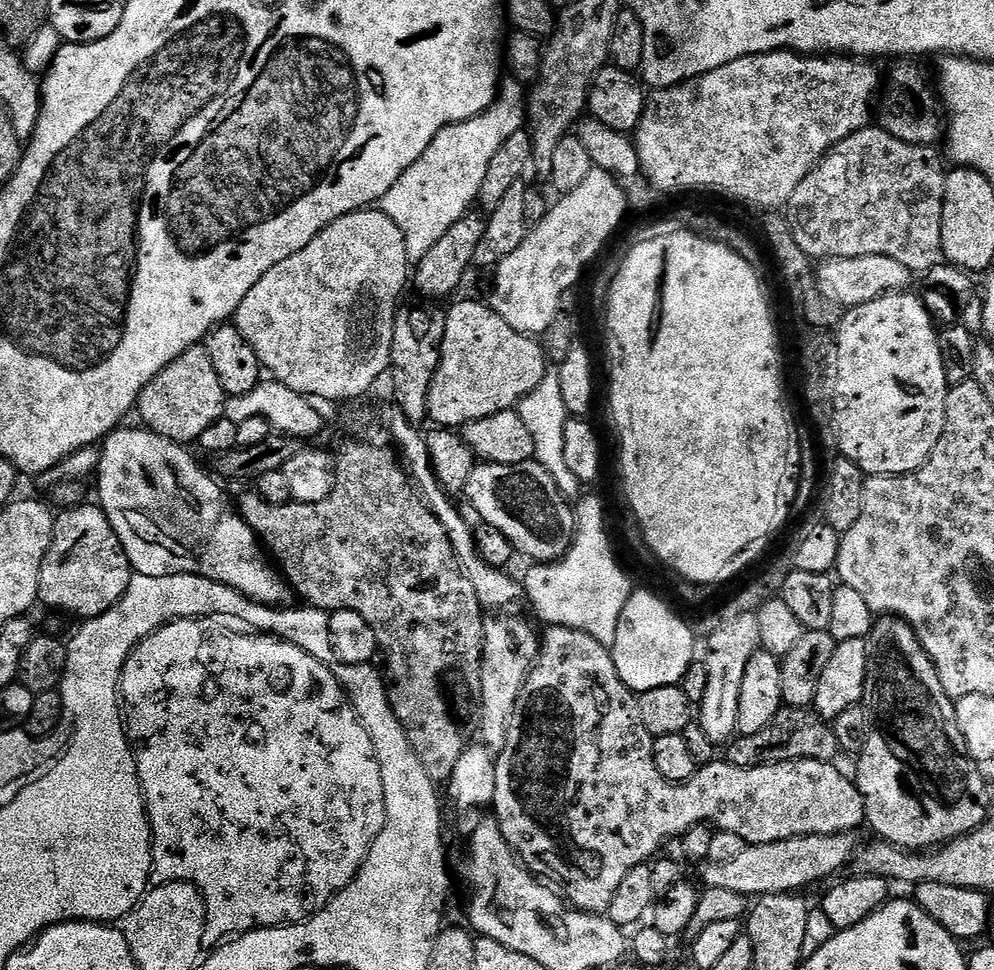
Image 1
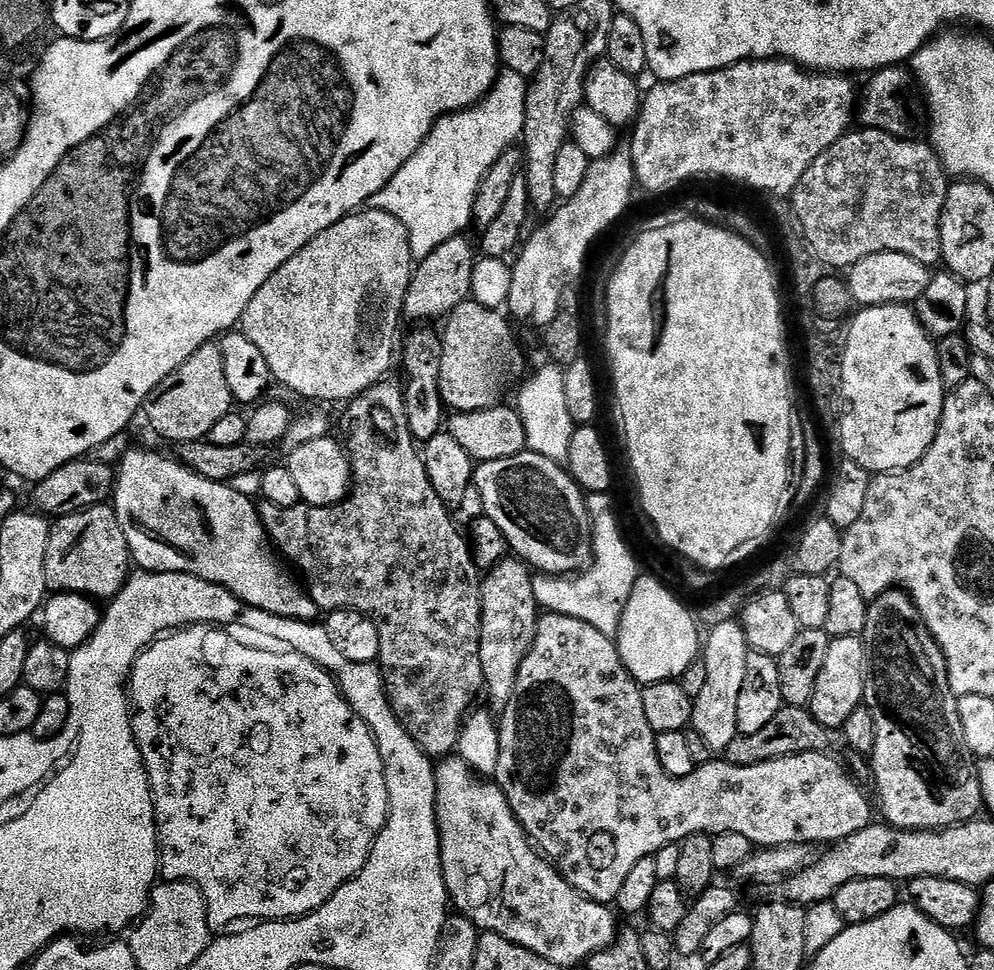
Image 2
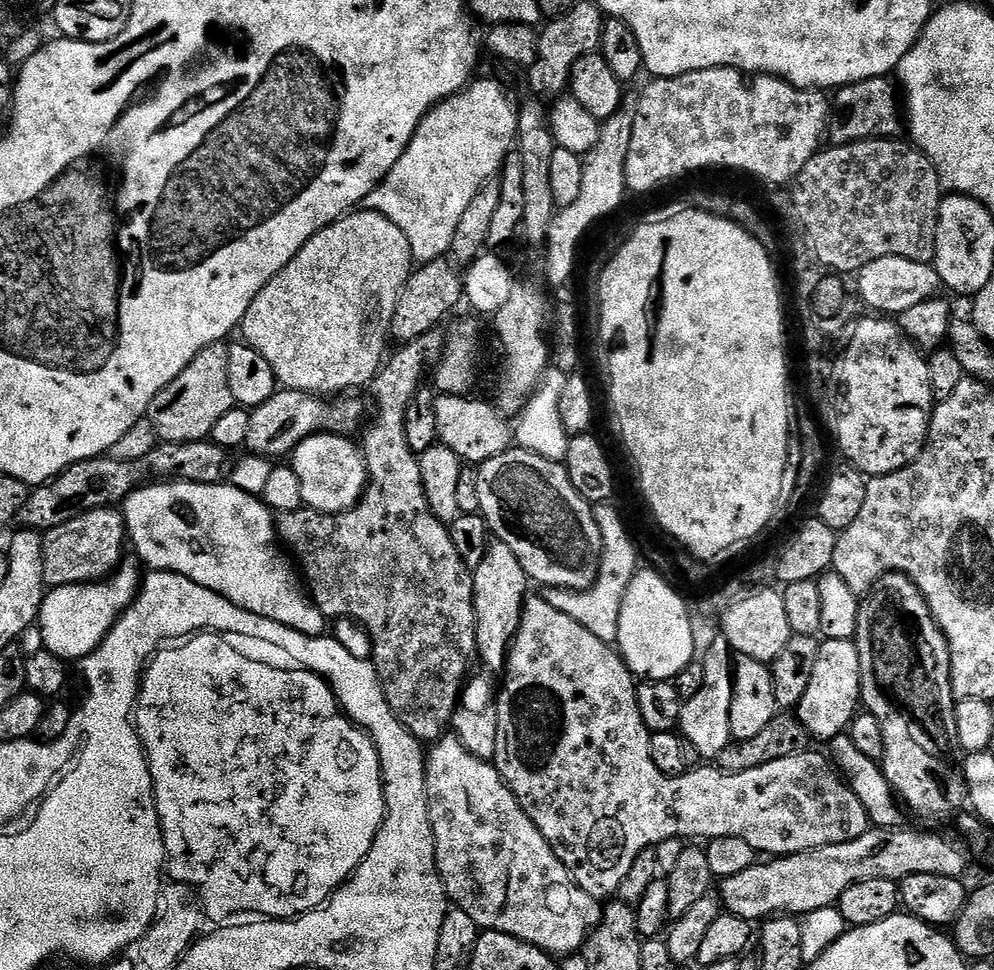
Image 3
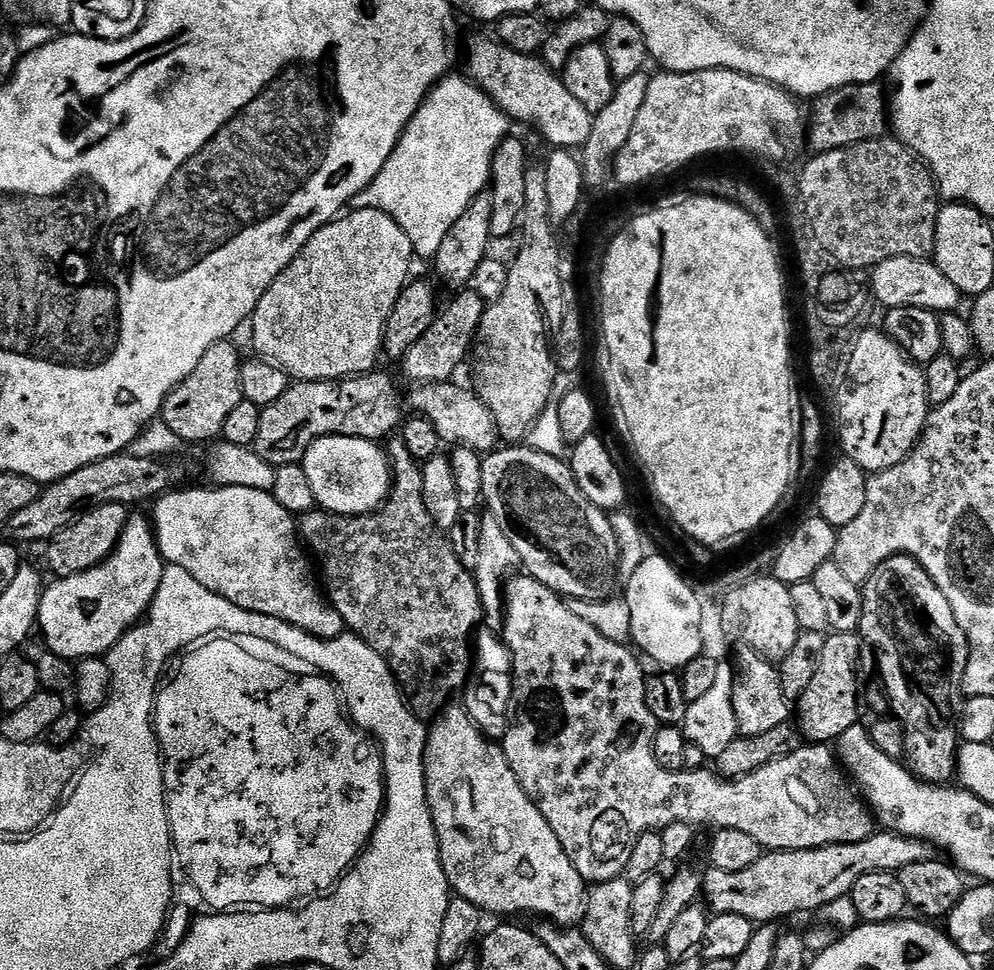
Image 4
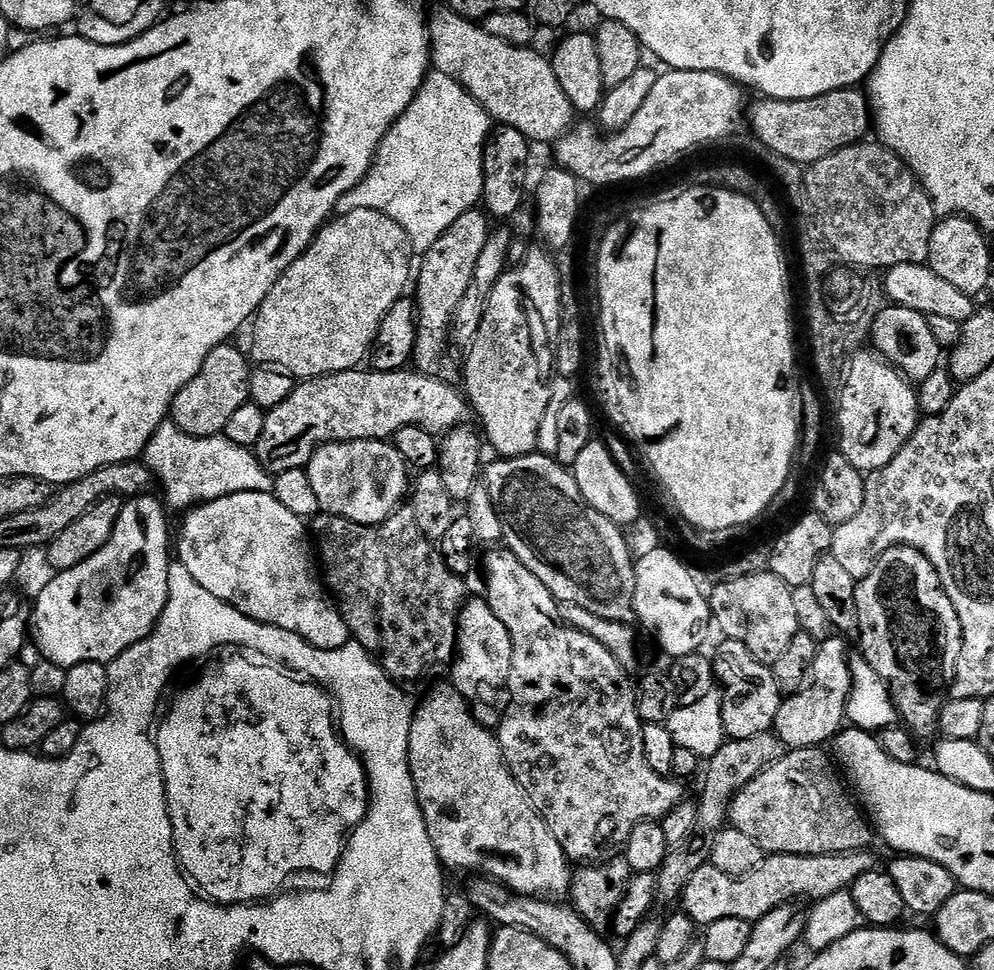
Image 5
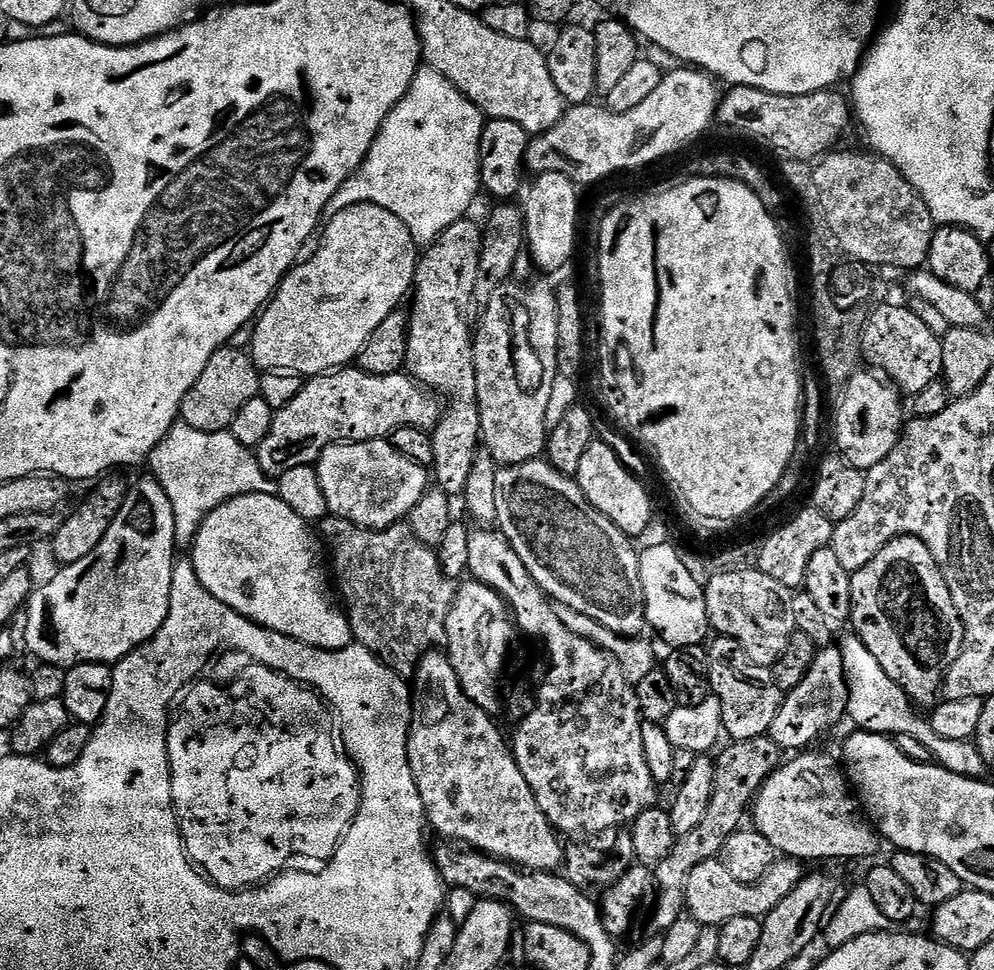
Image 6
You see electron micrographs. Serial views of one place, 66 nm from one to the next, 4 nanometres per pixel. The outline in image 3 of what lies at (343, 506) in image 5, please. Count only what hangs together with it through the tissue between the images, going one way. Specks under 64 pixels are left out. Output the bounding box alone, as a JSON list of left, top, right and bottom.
[290,434,368,512]

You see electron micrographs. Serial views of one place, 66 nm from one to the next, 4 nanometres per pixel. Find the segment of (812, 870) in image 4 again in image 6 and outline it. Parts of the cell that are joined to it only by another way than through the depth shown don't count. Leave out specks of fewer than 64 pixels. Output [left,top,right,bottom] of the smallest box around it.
[684,858,805,926]

